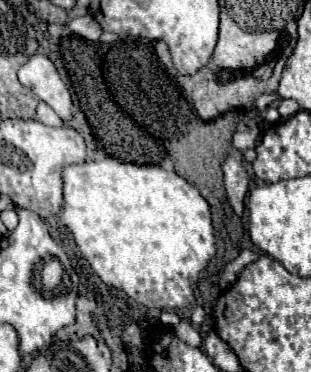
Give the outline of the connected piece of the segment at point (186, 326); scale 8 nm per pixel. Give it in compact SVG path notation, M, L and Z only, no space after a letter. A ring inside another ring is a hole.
M182 320L176 328L176 334L180 336L180 340L184 340L186 344L190 346L196 346L196 348L202 348L202 338L200 338L200 332L192 328L192 324L188 320Z

